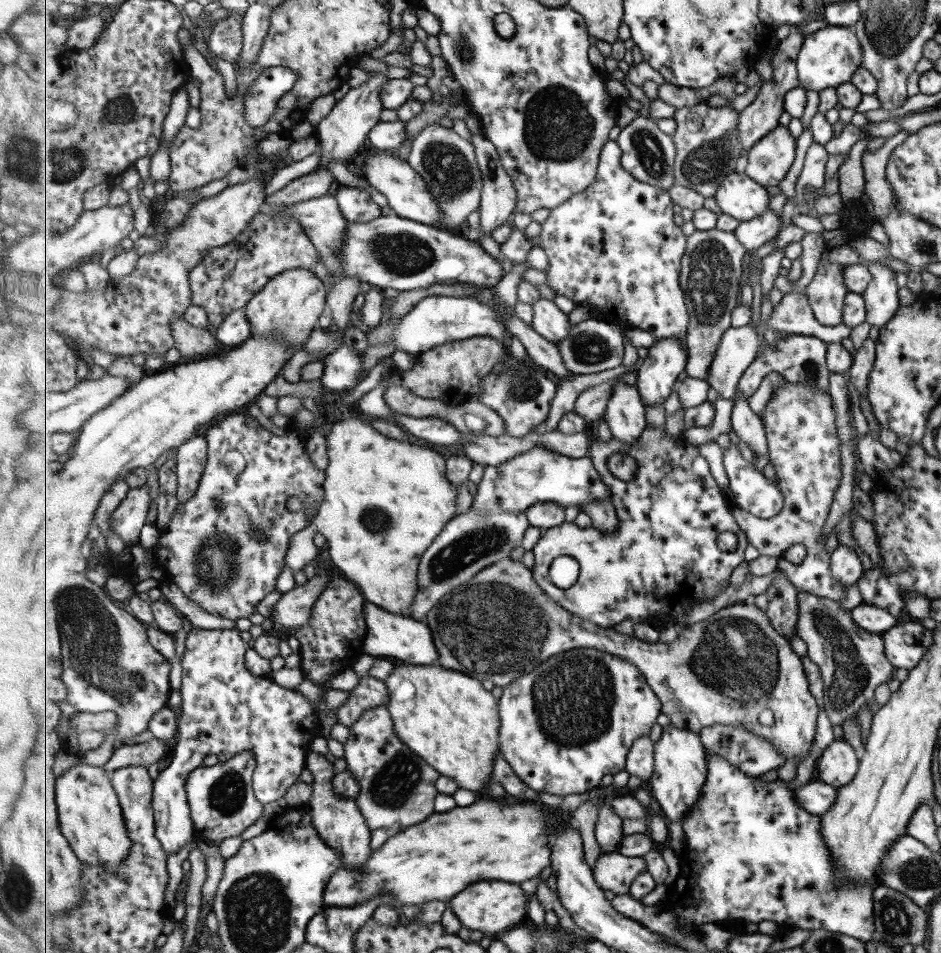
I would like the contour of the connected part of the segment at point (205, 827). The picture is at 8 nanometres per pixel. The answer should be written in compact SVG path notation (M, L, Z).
M247 750L229 756L224 763L203 765L188 776L186 789L197 830L197 840L209 839L221 843L225 838L242 835L262 818L263 803L255 796L252 777L256 766L254 752Z

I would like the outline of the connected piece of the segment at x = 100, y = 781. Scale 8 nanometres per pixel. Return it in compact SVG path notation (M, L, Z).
M82 762L76 764L59 777L56 800L63 834L70 840L78 857L84 863L103 867L113 874L130 855L132 840L110 772L103 766L90 766Z

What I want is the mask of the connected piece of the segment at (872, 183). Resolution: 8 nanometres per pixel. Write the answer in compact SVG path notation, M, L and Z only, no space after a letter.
M899 129L897 133L889 137L877 150L867 152L860 157L863 171L864 187L873 206L873 213L876 219L887 215L892 208L893 195L886 182L885 169L889 160L892 148L895 148L908 135L904 129Z

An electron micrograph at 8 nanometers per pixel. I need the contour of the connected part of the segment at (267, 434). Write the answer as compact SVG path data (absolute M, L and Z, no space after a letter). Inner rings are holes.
M243 413L229 415L228 417L223 418L222 422L218 425L208 427L205 431L203 431L207 438L209 452L206 470L203 472L201 481L199 481L199 490L197 490L197 493L195 493L193 499L187 501L187 503L179 503L176 506L176 510L171 517L171 521L169 521L167 528L165 531L161 532L158 543L153 549L151 549L151 558L154 565L162 567L166 573L166 576L170 578L170 580L183 592L185 592L185 594L191 600L193 600L193 602L199 604L199 606L207 610L207 612L214 615L223 616L231 620L249 618L251 614L256 612L257 603L262 598L265 598L267 594L276 590L279 576L282 575L283 570L287 567L286 556L290 547L291 539L295 538L295 534L297 534L299 531L310 527L311 523L314 522L314 517L318 514L316 513L312 515L309 513L309 510L302 509L298 512L291 512L291 510L287 508L287 502L289 502L289 498L292 501L295 501L295 503L300 501L306 506L313 507L313 509L316 509L317 512L321 509L321 505L323 505L323 499L325 499L324 488L327 479L327 472L325 472L325 470L319 470L319 468L313 464L311 456L307 454L307 442L309 442L310 431L310 428L305 428L301 425L295 427L292 424L283 436L275 436L273 432L265 430L263 426L250 423L248 416ZM231 451L239 451L246 461L246 467L244 470L242 472L237 472L237 474L235 474L235 470L233 470L229 464L225 464L225 458L227 458L227 454L229 454ZM253 528L259 528L265 532L266 539L264 539L261 544L259 544L257 539L249 535L249 532L251 532Z

